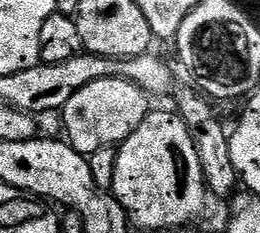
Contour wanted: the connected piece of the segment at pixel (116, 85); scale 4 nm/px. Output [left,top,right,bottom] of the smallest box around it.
[60,79,152,157]

